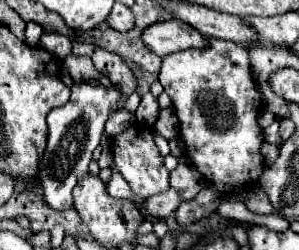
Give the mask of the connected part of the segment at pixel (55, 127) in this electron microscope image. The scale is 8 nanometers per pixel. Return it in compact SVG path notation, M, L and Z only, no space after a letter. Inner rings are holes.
M81 80L71 84L71 100L49 112L49 140L39 164L39 182L45 190L45 200L53 210L69 210L73 206L73 188L87 174L93 150L99 146L105 132L105 122L121 108L123 90L121 86L91 84L91 80Z

